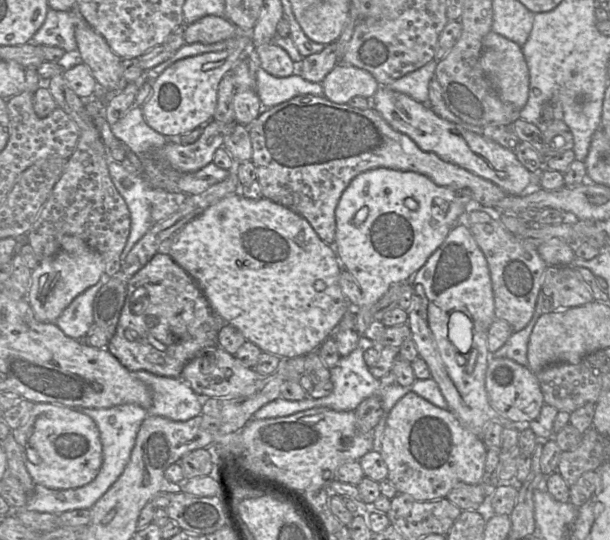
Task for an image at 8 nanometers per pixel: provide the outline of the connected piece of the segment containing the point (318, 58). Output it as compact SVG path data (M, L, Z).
M335 42L325 45L319 52L305 57L296 65L296 74L310 82L321 83L328 73L338 64L338 55Z

